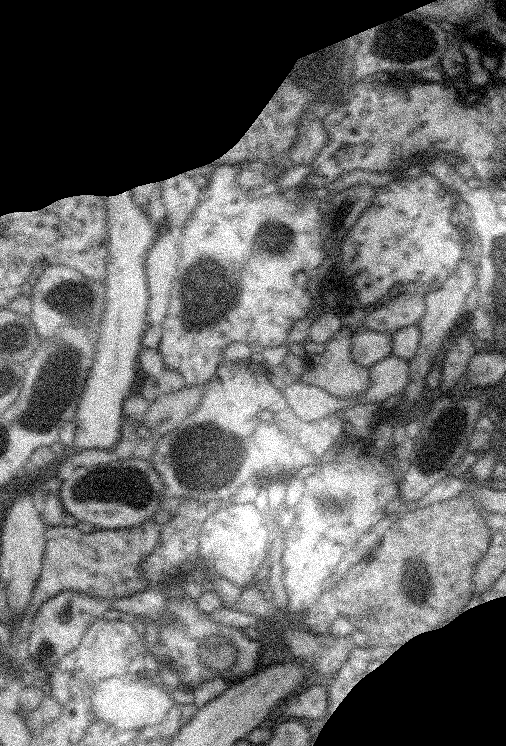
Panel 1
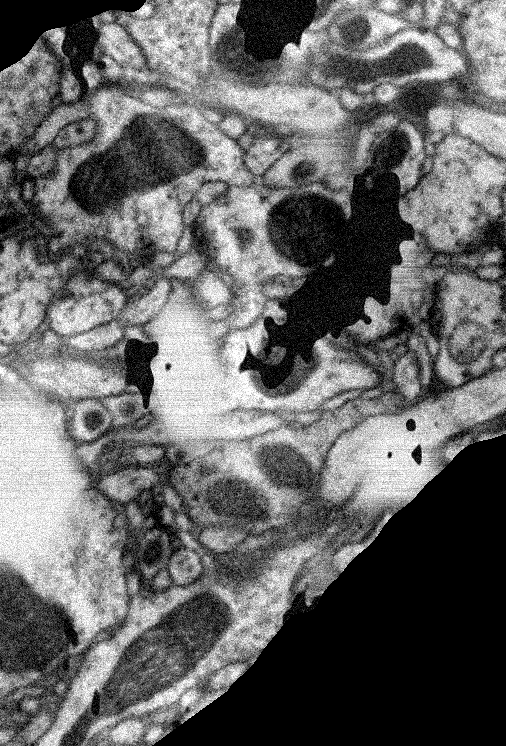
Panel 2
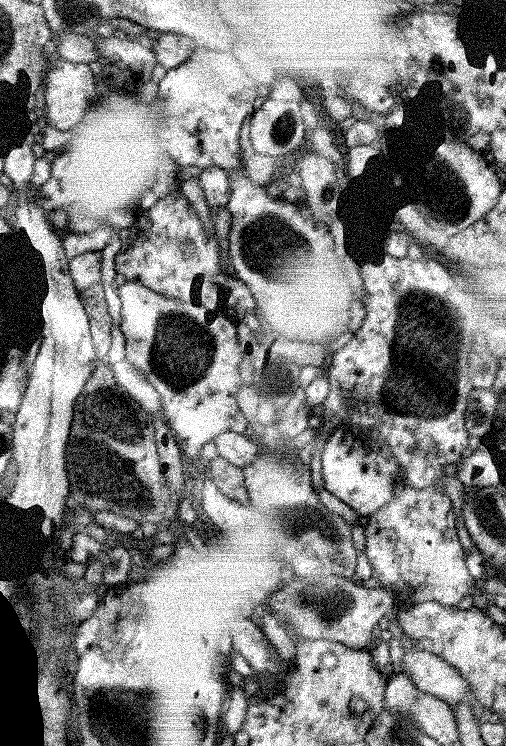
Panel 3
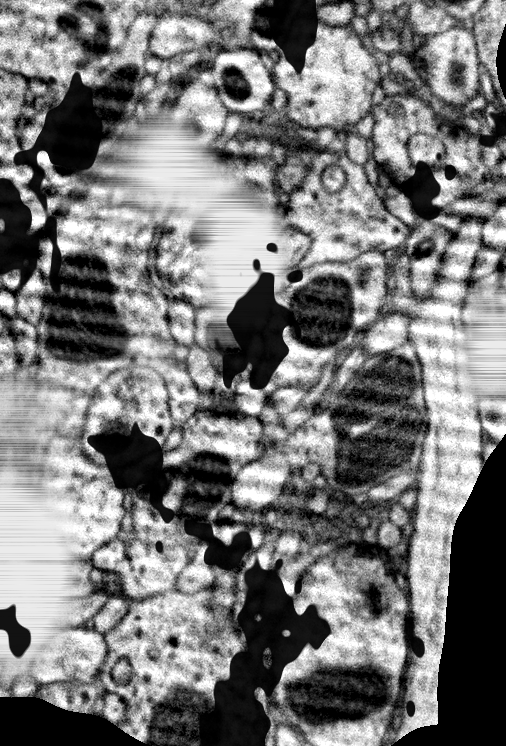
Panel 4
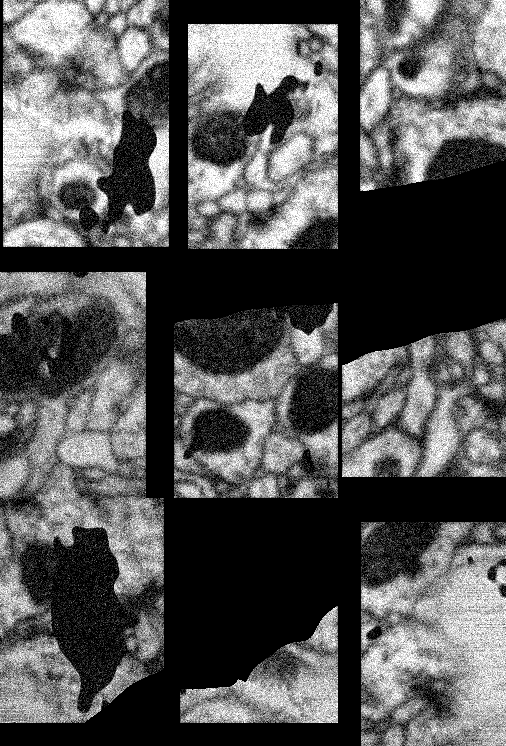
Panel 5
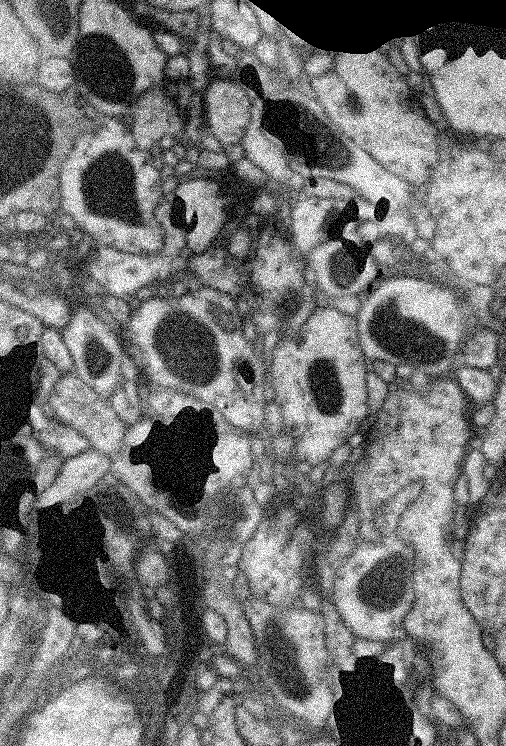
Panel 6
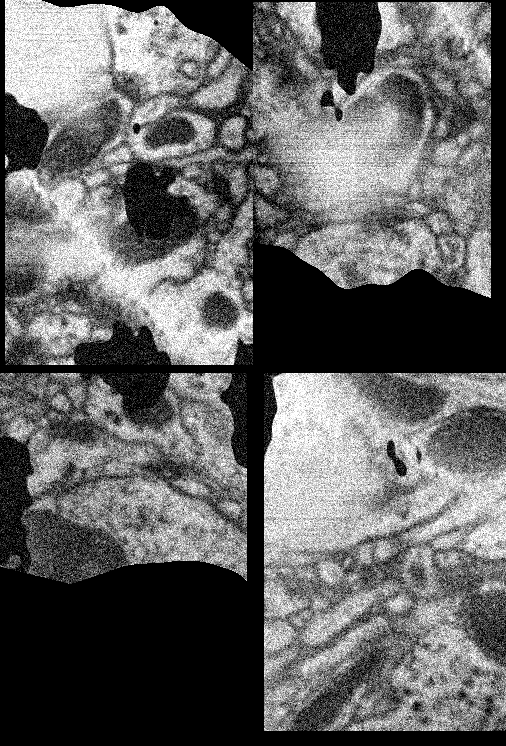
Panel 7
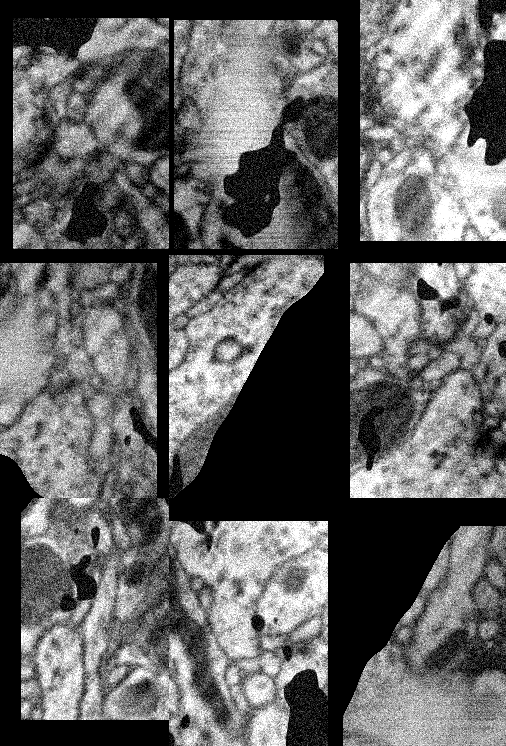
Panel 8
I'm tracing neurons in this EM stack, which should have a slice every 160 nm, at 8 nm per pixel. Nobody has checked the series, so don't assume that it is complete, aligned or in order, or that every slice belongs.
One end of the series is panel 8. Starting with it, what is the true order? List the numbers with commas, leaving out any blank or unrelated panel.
8, 7, 6, 5, 4, 3, 2, 1

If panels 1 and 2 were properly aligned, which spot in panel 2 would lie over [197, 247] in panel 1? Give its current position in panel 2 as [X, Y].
[133, 118]

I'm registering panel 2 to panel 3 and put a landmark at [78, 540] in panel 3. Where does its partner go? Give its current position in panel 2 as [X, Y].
[191, 560]

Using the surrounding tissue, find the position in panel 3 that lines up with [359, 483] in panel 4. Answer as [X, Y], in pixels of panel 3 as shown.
[137, 519]

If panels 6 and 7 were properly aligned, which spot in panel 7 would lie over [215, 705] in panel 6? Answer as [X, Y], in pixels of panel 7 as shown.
[320, 588]

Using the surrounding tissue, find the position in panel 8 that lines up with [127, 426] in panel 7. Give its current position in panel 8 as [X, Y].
[301, 598]

